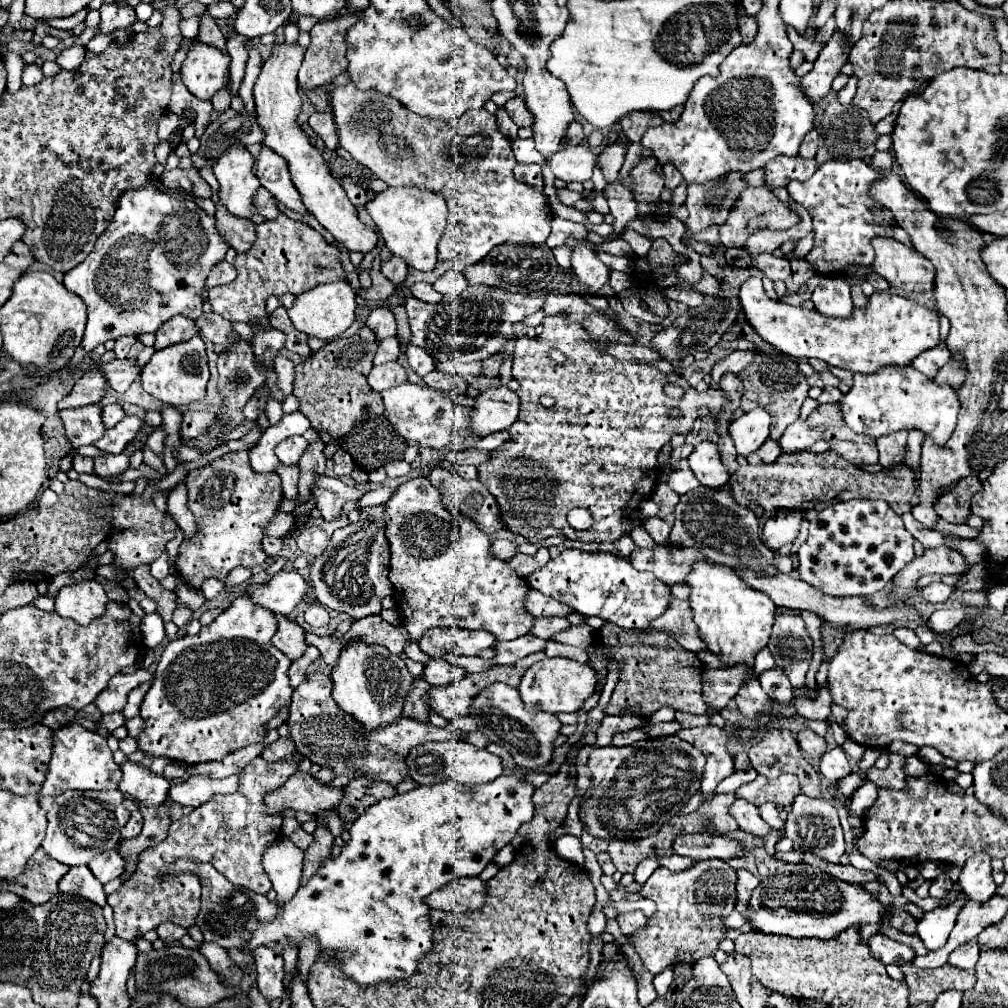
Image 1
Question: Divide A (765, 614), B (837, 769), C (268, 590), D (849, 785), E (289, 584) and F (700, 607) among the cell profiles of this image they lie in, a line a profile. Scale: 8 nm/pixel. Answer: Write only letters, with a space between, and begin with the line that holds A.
A F
B
C E
D

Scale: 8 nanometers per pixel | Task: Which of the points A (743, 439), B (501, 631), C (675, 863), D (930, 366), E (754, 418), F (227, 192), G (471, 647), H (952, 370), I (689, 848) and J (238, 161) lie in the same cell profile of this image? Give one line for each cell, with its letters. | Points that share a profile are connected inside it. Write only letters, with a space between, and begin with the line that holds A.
A E
B
C
D
F J
G
H
I

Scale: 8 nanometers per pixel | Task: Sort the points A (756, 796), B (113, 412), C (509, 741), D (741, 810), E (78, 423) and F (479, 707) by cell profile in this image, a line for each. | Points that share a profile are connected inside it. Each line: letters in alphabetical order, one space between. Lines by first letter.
A
B
C F
D
E

